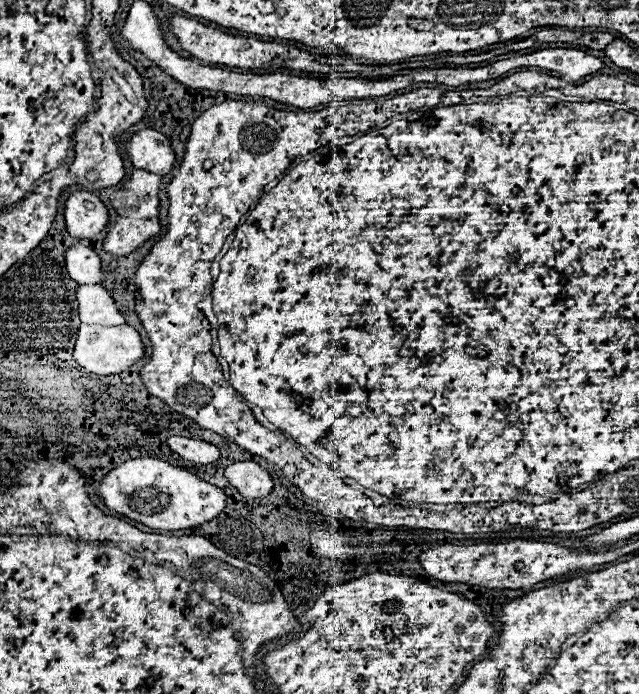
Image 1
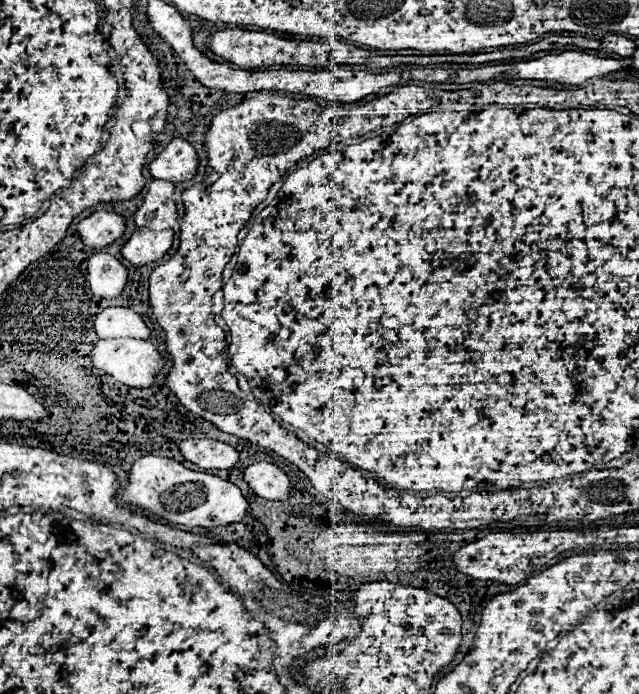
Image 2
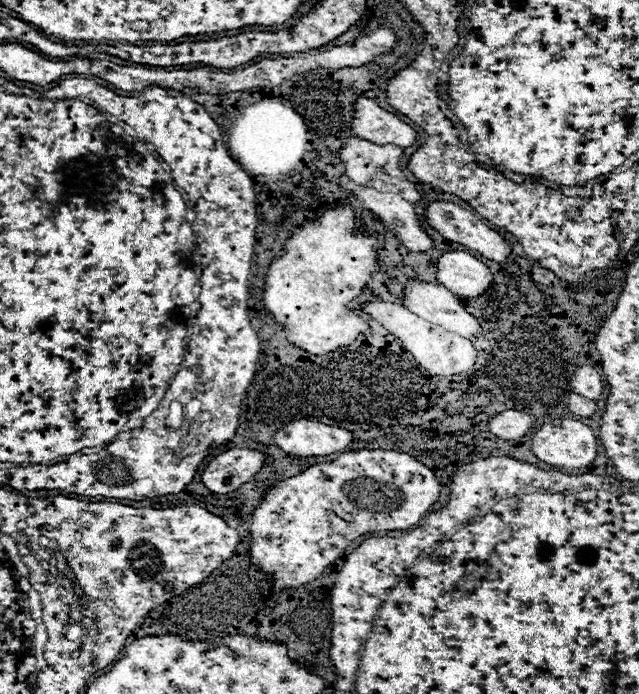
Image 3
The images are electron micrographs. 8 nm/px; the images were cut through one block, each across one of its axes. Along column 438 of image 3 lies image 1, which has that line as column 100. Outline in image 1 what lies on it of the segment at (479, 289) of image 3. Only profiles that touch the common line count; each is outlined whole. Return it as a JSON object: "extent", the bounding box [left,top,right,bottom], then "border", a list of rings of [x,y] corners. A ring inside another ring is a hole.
{"extent":[66,244,106,284],"border":[[[82,244],[72,246],[66,252],[66,268],[78,284],[84,284],[84,282],[100,284],[106,278],[102,270],[104,264],[90,246],[82,246]]]}

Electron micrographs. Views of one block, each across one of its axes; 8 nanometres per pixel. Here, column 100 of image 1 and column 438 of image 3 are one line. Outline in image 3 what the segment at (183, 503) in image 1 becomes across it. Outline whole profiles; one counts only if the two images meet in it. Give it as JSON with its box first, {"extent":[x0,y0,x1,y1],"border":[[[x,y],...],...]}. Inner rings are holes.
{"extent":[252,450,440,590],"border":[[[356,450],[338,456],[334,462],[308,466],[304,472],[274,486],[252,514],[252,564],[264,568],[268,574],[274,574],[274,588],[278,590],[308,584],[320,576],[334,560],[342,558],[344,548],[358,536],[380,530],[408,530],[416,526],[430,510],[430,506],[436,504],[440,488],[440,482],[428,466],[410,454],[396,450]]]}

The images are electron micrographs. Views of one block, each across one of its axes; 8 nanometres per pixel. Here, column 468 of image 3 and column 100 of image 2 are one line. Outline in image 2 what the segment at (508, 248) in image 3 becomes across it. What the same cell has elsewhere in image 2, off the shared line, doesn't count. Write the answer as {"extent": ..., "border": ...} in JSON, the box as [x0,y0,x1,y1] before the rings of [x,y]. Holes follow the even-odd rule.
{"extent":[78,212,126,248],"border":[[[94,212],[78,224],[78,234],[90,248],[106,248],[126,232],[126,220],[114,212]]]}

